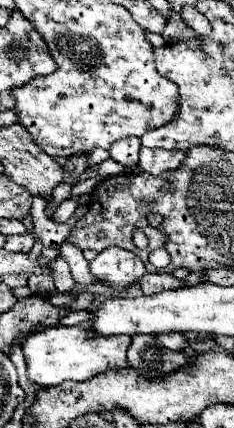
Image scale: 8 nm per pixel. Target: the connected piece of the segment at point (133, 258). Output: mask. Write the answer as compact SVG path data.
M108 247L90 261L90 273L112 289L128 289L146 273L146 267L136 253Z

